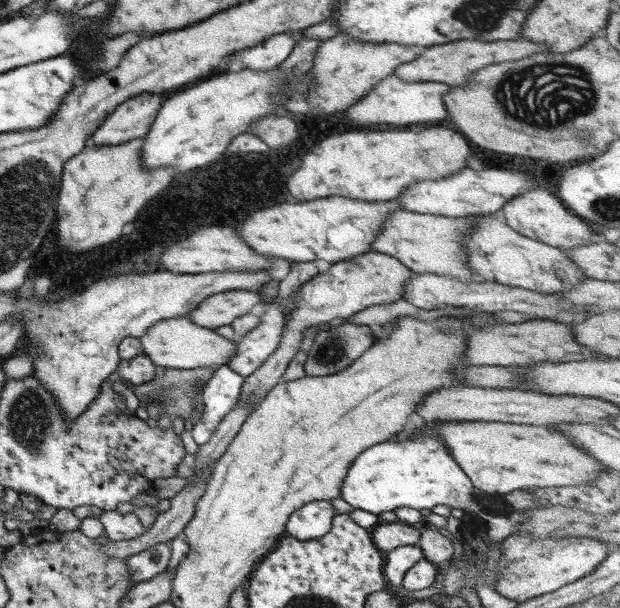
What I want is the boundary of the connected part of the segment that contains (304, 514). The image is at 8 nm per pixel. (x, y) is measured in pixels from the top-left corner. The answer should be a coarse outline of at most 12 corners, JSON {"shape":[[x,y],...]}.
{"shape":[[331,500],[294,511],[286,534],[299,541],[323,538],[336,516]]}

